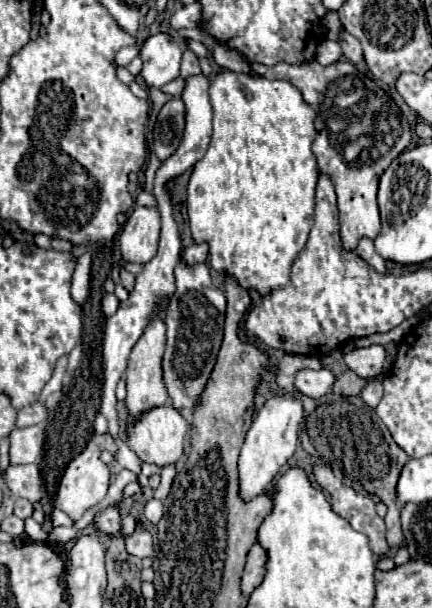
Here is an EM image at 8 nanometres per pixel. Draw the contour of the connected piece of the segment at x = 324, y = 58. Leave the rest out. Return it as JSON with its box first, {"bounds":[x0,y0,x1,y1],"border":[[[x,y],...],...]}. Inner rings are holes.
{"bounds":[315,41,337,65],"border":[[[323,41],[323,43],[317,47],[315,59],[317,59],[321,65],[331,65],[331,63],[335,63],[335,61],[337,61],[337,43],[335,43],[335,41]]]}

